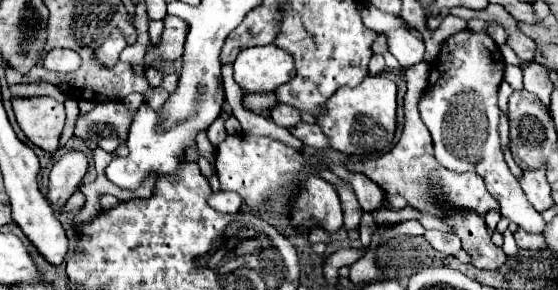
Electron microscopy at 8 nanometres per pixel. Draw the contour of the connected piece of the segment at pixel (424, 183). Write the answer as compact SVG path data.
M425 62L415 64L413 68L405 68L405 78L407 78L407 91L404 97L405 126L399 142L385 154L373 156L367 160L353 160L347 158L343 160L345 168L349 172L361 172L389 196L389 194L401 194L407 200L407 206L431 214L435 218L445 218L453 214L455 210L473 210L481 216L485 216L491 210L499 212L497 200L487 192L485 182L479 178L479 174L473 172L451 172L445 166L441 166L435 156L433 156L433 140L419 116L419 98L421 92L427 88L427 76L429 76L429 66Z

